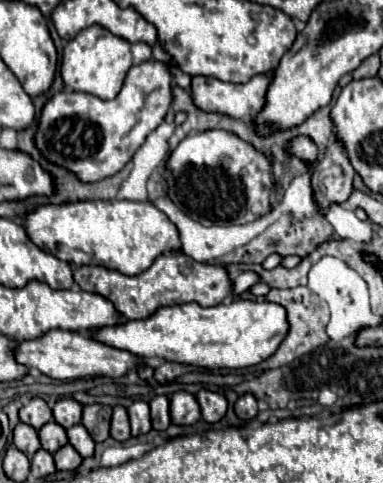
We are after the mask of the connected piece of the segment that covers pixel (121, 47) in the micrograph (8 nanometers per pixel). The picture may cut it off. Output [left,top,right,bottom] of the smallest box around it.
[62,24,132,100]

